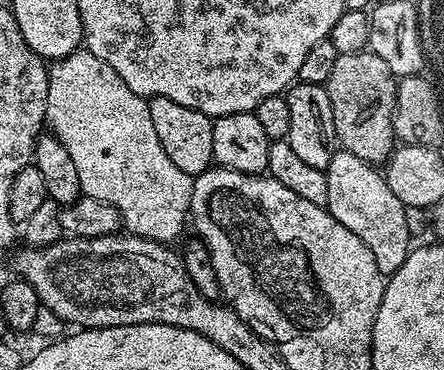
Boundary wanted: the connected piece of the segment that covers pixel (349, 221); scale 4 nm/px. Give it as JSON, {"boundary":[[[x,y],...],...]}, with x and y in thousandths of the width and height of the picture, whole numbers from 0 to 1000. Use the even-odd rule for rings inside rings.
{"boundary":[[[759,403],[748,414],[743,468],[734,470],[736,570],[752,584],[833,684],[842,684],[842,716],[865,746],[878,746],[905,727],[919,681],[930,665],[928,624],[919,616],[921,562],[896,532],[887,532],[863,470],[840,443],[797,424],[797,414]]]}

